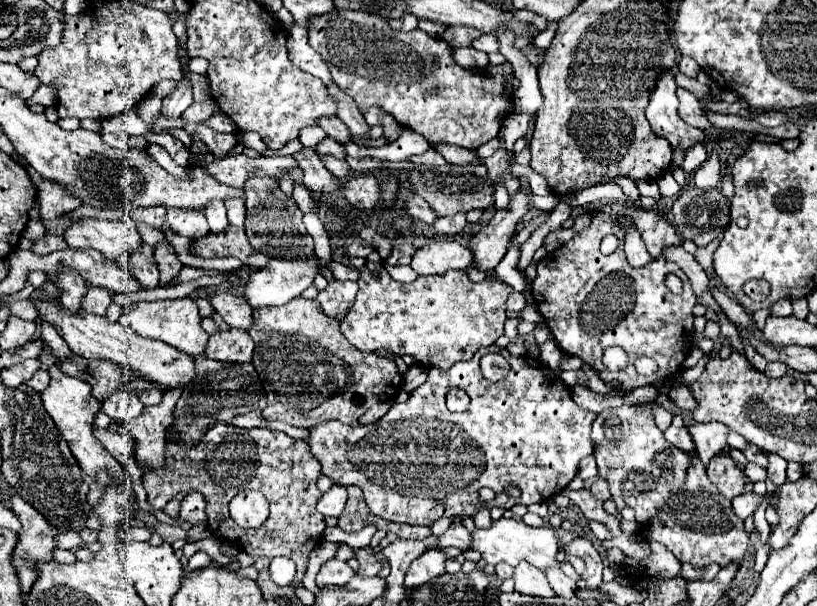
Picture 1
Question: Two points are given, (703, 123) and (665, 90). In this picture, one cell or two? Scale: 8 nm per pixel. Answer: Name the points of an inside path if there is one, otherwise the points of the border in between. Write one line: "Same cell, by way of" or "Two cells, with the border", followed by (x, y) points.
Two cells, with the border (677, 88), (676, 93), (679, 101), (678, 115), (688, 125), (704, 130)

